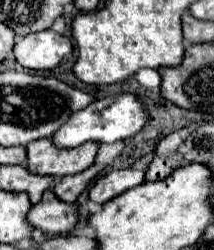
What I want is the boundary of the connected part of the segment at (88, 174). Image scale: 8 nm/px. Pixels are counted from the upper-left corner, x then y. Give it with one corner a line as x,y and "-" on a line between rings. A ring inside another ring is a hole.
95,164
95,166
87,168
87,170
81,172
81,174
65,176
65,178
61,178
61,180
55,184
53,190
55,190
55,194
57,194
61,200
65,200
65,202
75,202
75,200
81,196
81,192
89,186
89,182
91,182
93,178
97,178
103,170
105,170
105,166

